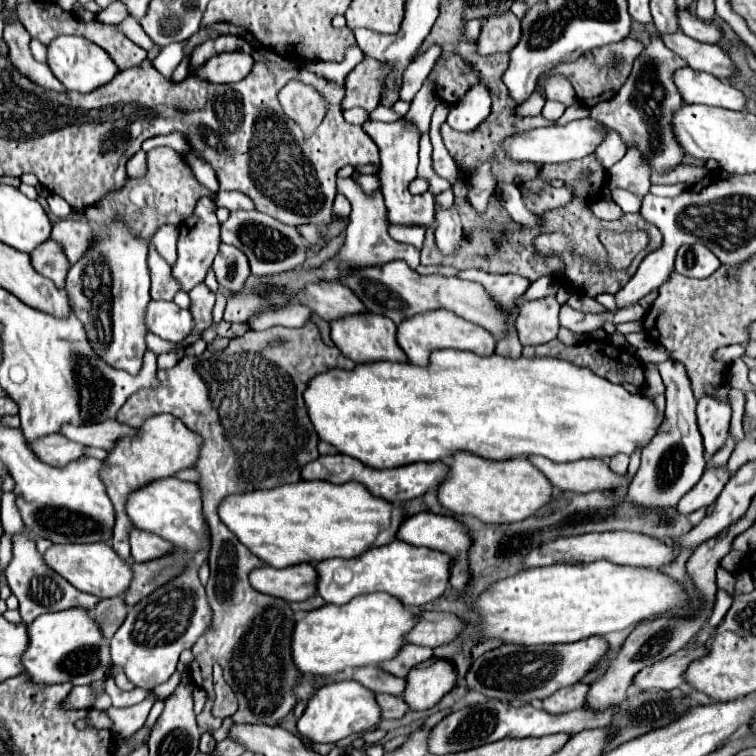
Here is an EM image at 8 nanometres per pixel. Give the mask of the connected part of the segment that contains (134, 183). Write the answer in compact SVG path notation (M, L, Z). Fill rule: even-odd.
M158 147L146 153L146 175L142 177L130 177L122 189L116 189L108 195L104 195L98 203L88 207L88 219L104 223L104 219L110 219L112 215L120 215L130 223L134 231L140 231L140 235L150 235L164 223L180 225L188 215L192 215L196 201L202 195L214 197L214 193L204 191L188 171L188 165L184 159L172 151L170 147Z

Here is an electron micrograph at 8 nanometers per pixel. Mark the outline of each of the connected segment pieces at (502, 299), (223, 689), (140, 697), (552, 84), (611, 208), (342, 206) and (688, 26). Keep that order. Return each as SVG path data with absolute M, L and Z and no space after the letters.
M478 269L460 271L458 277L480 283L488 291L492 301L506 311L510 311L514 307L514 301L520 295L524 295L524 291L530 285L524 277L518 277L518 275L492 275L492 273L484 273Z
M214 667L214 693L216 693L214 705L212 705L212 715L214 717L232 715L238 709L236 695L222 677L222 667Z
M114 667L112 669L112 673L108 675L108 679L106 679L106 693L112 697L112 705L114 707L130 707L130 705L136 705L136 703L140 703L140 701L144 701L146 697L148 697L148 691L144 691L144 689L136 689L134 693L124 693L124 691L120 691L118 687L116 687L116 683L114 683L114 675L118 673L118 667Z
M556 75L556 77L552 77L552 79L546 79L544 91L546 91L546 97L548 97L550 101L560 101L560 103L564 103L566 107L576 103L574 89L572 89L572 85L570 85L564 77L558 77L558 75Z
M600 200L591 202L590 209L602 220L618 220L624 215L621 208L614 202L606 203Z
M336 195L333 202L333 213L335 215L348 215L350 213L350 202L344 195Z
M686 9L678 11L678 25L680 25L682 33L686 33L688 37L692 37L696 41L718 43L720 37L722 37L722 33L720 33L716 23L704 23L704 21L700 21L696 15L692 15Z

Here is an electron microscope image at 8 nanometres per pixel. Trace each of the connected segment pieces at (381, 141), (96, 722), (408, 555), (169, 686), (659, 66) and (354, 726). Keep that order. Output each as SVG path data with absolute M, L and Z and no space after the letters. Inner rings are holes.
M368 119L362 127L380 149L380 181L382 181L382 191L384 191L384 199L386 199L388 221L392 225L420 225L420 227L428 227L430 223L434 223L434 195L432 193L412 195L408 191L408 183L416 177L416 167L418 167L420 137L416 135L416 131L412 131L412 127L408 127L406 119L402 119L398 123Z
M88 709L88 717L76 721L78 729L88 729L88 727L94 727L94 729L112 729L112 726L113 723L106 717L106 713L104 711L96 711L96 709Z
M398 539L384 547L374 547L354 559L334 557L318 561L314 563L314 569L318 573L316 593L326 603L334 605L344 605L356 595L382 591L400 599L408 607L422 607L424 603L438 599L448 587L448 555L440 555L438 551L426 547L410 547L408 543L402 543Z
M176 671L166 683L162 683L160 687L156 687L156 693L158 693L158 697L162 699L162 697L168 697L168 695L172 695L172 691L178 687L178 683L180 683L180 677L182 677L182 673L180 671Z
M652 35L650 45L634 61L628 81L614 95L614 99L610 99L608 103L598 103L590 109L590 117L596 117L608 127L614 127L622 135L626 145L632 143L640 147L640 151L648 155L652 171L670 171L684 157L684 151L680 151L680 147L676 147L676 139L672 139L672 131L668 131L668 115L672 115L672 111L676 111L676 107L680 107L682 103L680 93L672 83L672 71L684 65L686 61L682 57L674 55L658 39L658 35Z
M356 681L328 683L320 687L306 705L304 715L298 719L298 731L304 739L312 743L338 743L354 733L368 731L380 721L380 709L376 705L374 693Z

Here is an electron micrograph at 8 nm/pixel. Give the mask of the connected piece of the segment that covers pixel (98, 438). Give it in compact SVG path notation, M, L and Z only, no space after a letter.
M114 419L94 423L94 425L64 425L62 435L70 441L76 441L80 445L88 447L100 447L100 449L112 449L112 443L120 439L120 435L132 435L132 427L124 427L122 423L116 423Z

